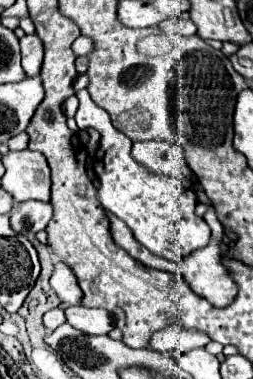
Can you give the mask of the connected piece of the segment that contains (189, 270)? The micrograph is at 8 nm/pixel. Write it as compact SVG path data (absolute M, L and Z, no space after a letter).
M195 183L193 187L198 201L207 204L209 207L208 212L204 214L204 220L206 220L208 226L212 228L212 240L210 240L210 244L208 244L206 248L196 250L196 252L184 256L180 268L182 268L182 276L184 276L184 280L192 286L192 290L194 290L196 294L202 294L204 298L208 298L210 304L222 308L222 306L226 306L226 304L234 298L234 294L236 294L236 284L232 282L232 278L226 274L226 270L224 270L222 264L220 264L220 248L218 248L218 242L222 240L222 224L218 222L216 212L212 210L212 202L205 194L203 188L197 183Z

